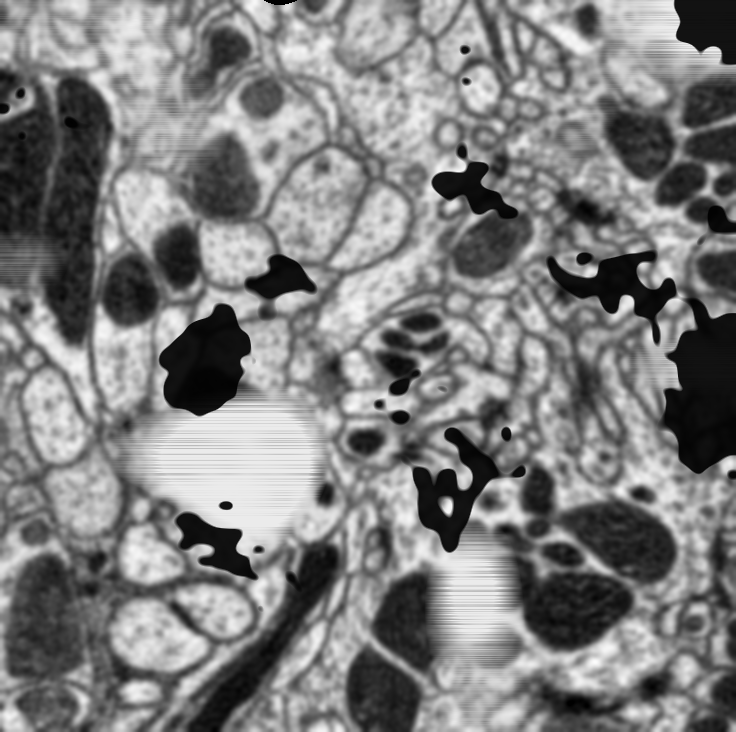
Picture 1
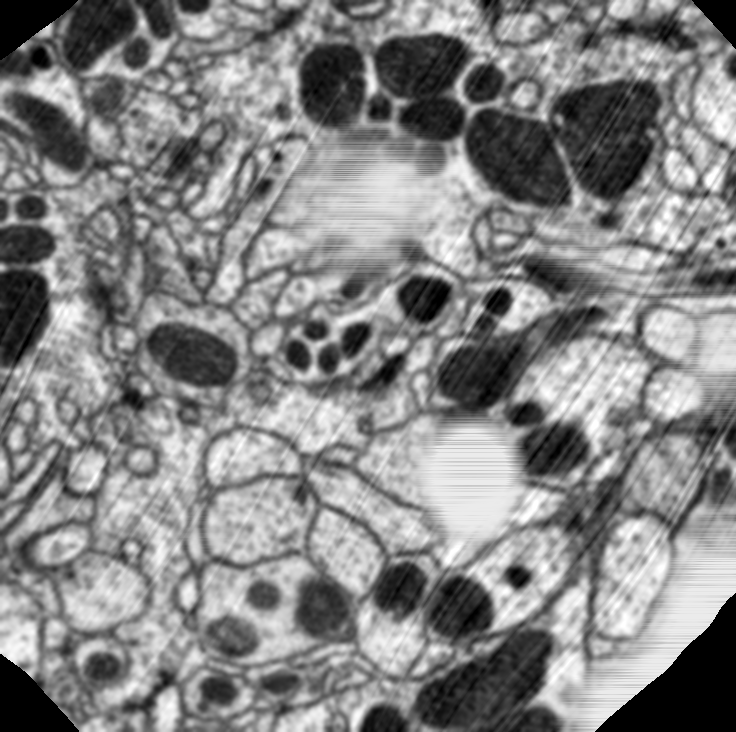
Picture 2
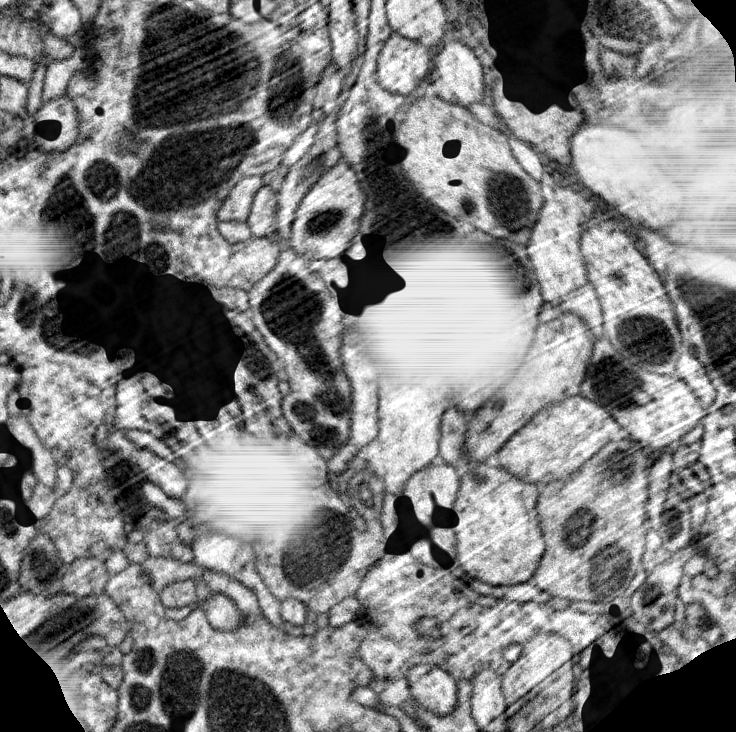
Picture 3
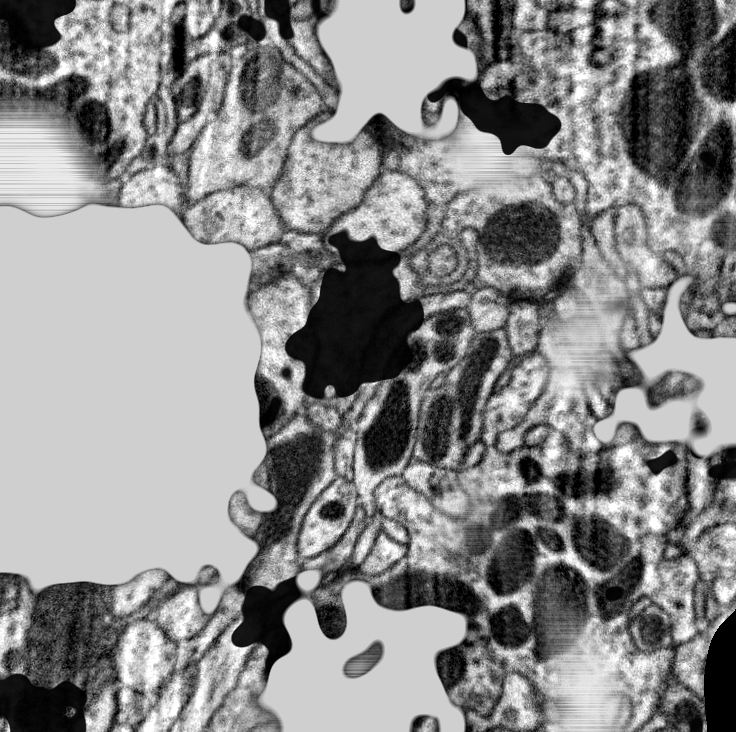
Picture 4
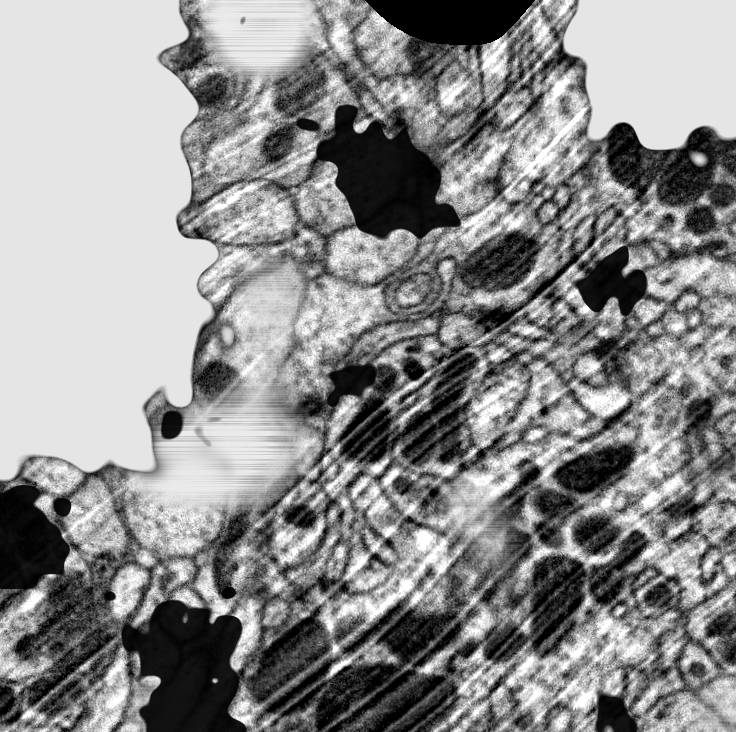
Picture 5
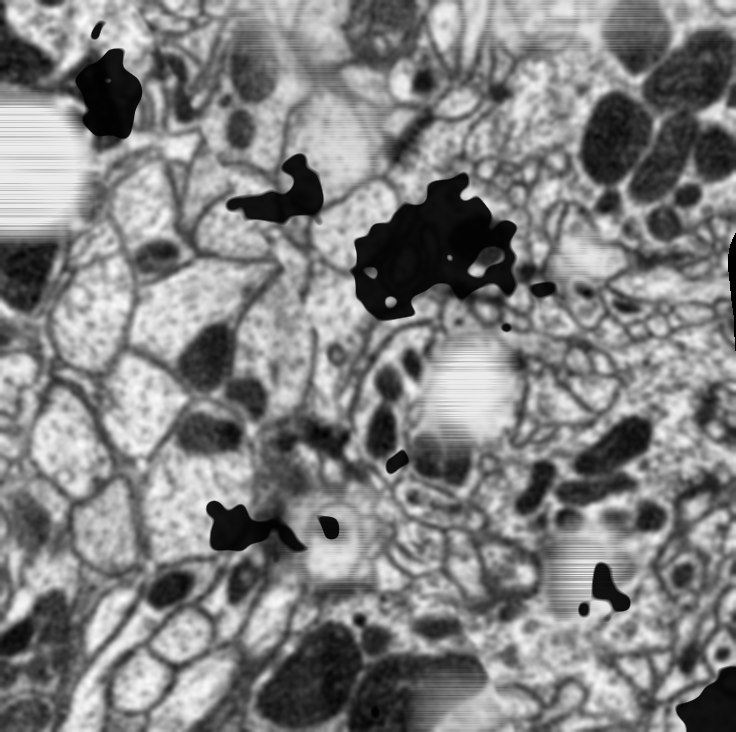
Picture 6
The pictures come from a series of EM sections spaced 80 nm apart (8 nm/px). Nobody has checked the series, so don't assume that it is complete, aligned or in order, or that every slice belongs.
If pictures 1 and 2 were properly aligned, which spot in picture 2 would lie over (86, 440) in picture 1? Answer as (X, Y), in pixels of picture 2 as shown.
(622, 532)

